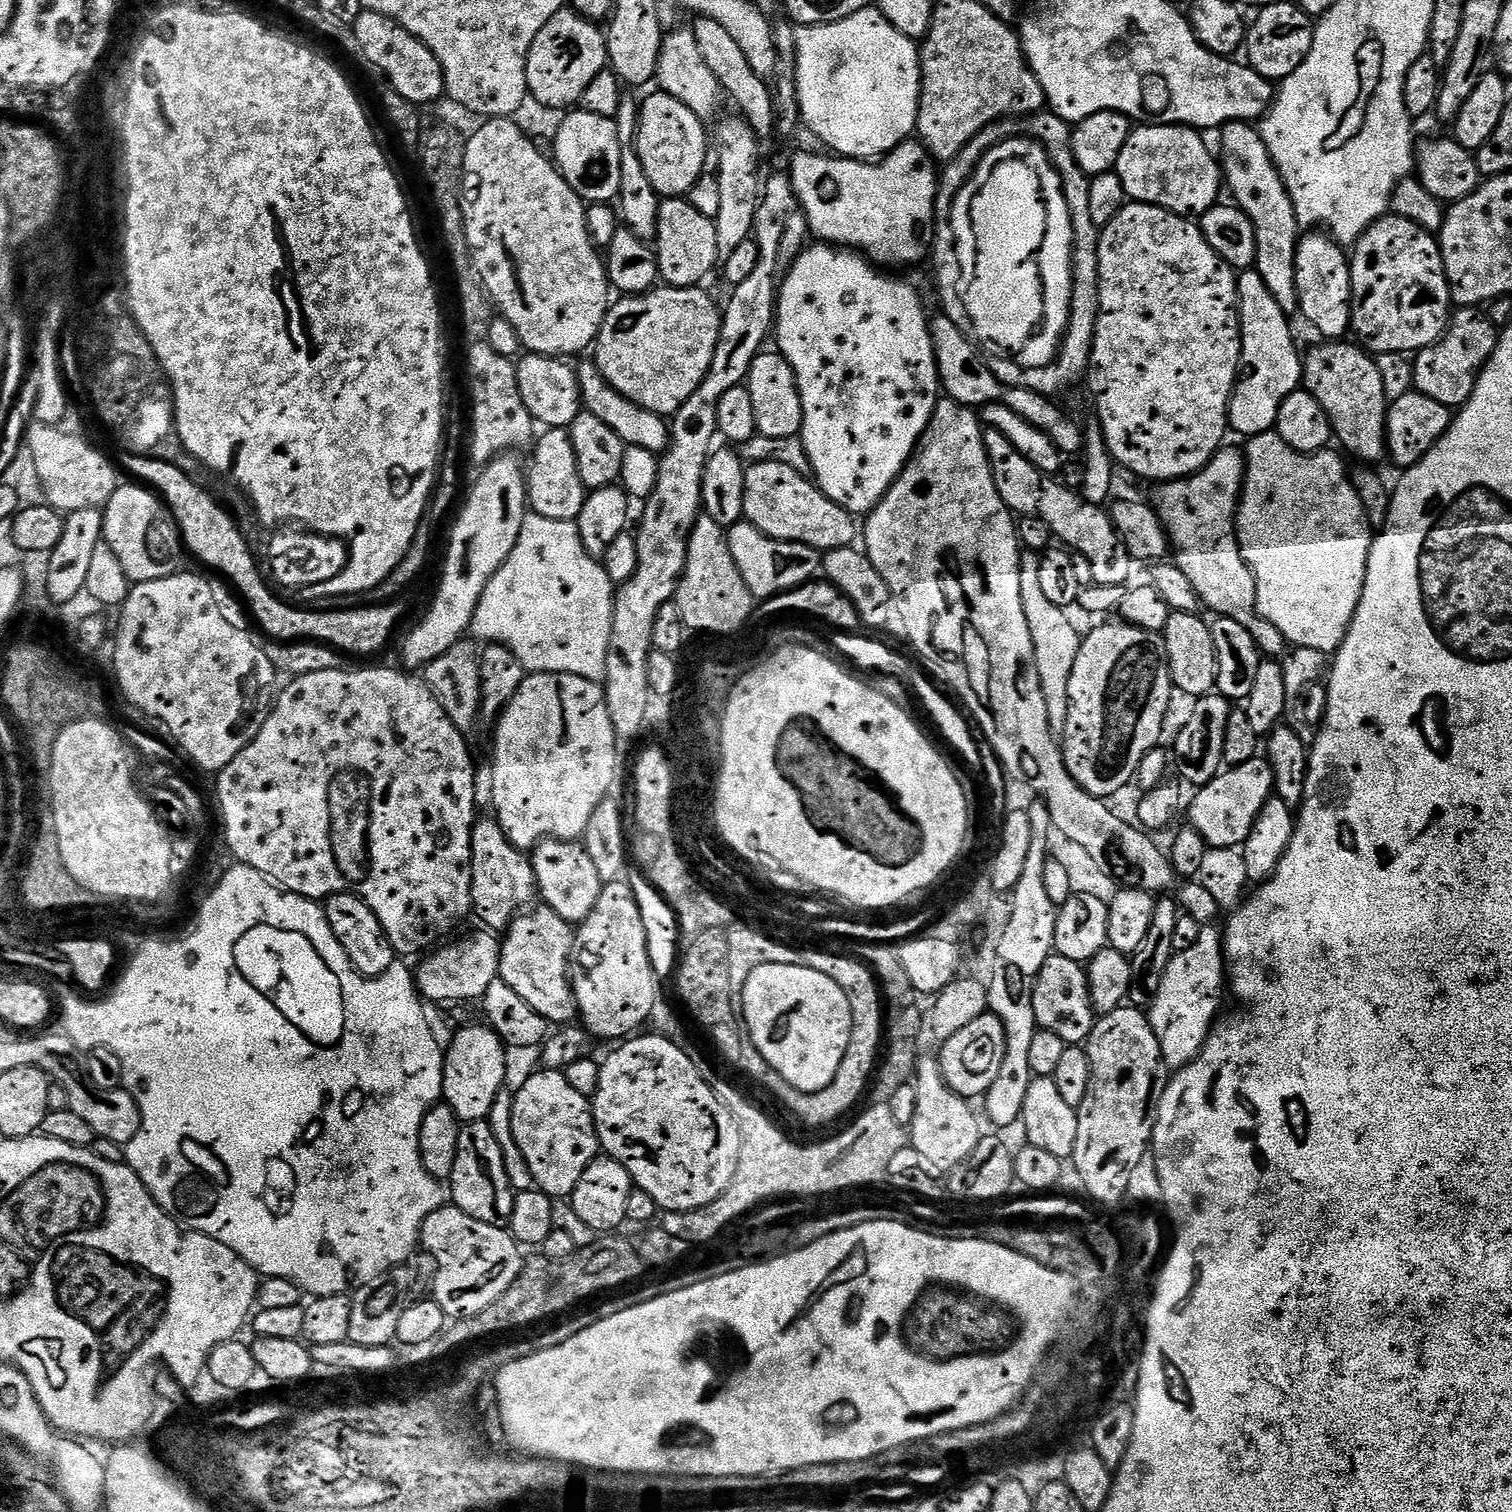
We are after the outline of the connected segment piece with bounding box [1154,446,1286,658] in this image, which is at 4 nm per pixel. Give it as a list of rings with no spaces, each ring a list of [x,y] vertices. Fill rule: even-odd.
[[[1221,447],[1220,451],[1210,458],[1210,462],[1200,472],[1192,476],[1185,476],[1182,480],[1169,480],[1161,483],[1156,492],[1154,509],[1167,532],[1171,547],[1176,550],[1174,563],[1186,574],[1190,585],[1197,592],[1201,605],[1205,609],[1216,612],[1217,617],[1233,620],[1246,630],[1254,638],[1257,648],[1268,658],[1283,657],[1286,641],[1282,633],[1270,622],[1259,619],[1256,614],[1256,579],[1248,568],[1248,564],[1240,553],[1240,543],[1236,541],[1236,513],[1240,507],[1240,494],[1244,491],[1244,454],[1238,447]]]

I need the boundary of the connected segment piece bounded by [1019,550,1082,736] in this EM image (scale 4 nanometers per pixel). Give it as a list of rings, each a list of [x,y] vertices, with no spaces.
[[[1023,551],[1020,555],[1019,590],[1022,595],[1023,613],[1030,626],[1031,640],[1035,646],[1035,665],[1038,666],[1039,682],[1046,698],[1047,716],[1053,735],[1063,735],[1066,726],[1066,714],[1069,713],[1070,671],[1080,649],[1081,633],[1078,634],[1070,615],[1065,609],[1047,601],[1043,593],[1042,582],[1038,579],[1040,556],[1037,553]]]

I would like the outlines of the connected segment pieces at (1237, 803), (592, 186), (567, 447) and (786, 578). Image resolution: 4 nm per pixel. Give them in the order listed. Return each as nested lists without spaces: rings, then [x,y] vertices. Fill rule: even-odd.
[[[1257,758],[1237,768],[1228,768],[1221,771],[1220,775],[1215,776],[1209,784],[1203,785],[1197,791],[1200,793],[1193,798],[1192,805],[1190,805],[1190,800],[1186,808],[1187,823],[1196,828],[1198,834],[1202,834],[1202,838],[1208,843],[1209,848],[1239,849],[1246,842],[1246,838],[1250,838],[1250,830],[1254,830],[1254,822],[1258,818],[1258,814],[1262,814],[1266,802],[1272,799],[1274,789],[1275,778],[1267,759]]]
[[[572,110],[554,132],[556,159],[561,176],[589,205],[608,204],[620,194],[622,182],[622,162],[616,121],[611,116],[599,116],[583,110]],[[569,115],[569,116],[568,116]]]
[[[550,428],[541,433],[531,449],[532,465],[526,468],[527,503],[531,511],[542,514],[542,518],[576,520],[582,514],[586,489],[578,470],[572,433],[567,428]]]
[[[747,522],[727,529],[726,539],[730,554],[734,554],[734,566],[738,566],[738,574],[742,574],[742,582],[746,582],[750,594],[760,602],[779,596],[781,592],[789,592],[791,588],[800,588],[822,568],[822,556],[817,549],[798,542],[775,540]]]

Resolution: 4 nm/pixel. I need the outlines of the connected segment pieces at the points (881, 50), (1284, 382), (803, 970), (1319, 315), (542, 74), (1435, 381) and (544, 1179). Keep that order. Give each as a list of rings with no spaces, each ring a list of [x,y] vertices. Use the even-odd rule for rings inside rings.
[[[869,6],[858,10],[858,14],[850,14],[850,18],[842,18],[833,24],[809,24],[796,28],[796,99],[800,101],[802,124],[814,130],[822,138],[828,150],[835,155],[853,160],[871,161],[883,158],[904,143],[916,132],[916,119],[920,109],[920,49],[917,41],[906,38],[883,14],[879,8]]]
[[[1244,270],[1237,275],[1236,303],[1240,309],[1240,374],[1228,403],[1228,426],[1233,433],[1251,438],[1275,429],[1282,402],[1301,387],[1304,366],[1288,325],[1290,317],[1274,302],[1262,274]]]
[[[807,963],[802,966],[758,966],[758,970],[754,970],[750,978],[746,978],[742,1002],[750,1038],[754,1046],[758,1046],[762,1058],[766,1058],[768,1065],[779,1076],[786,1078],[790,1086],[803,1092],[817,1092],[831,1086],[838,1074],[838,1066],[842,1066],[842,1058],[848,1049],[850,1034],[854,1027],[851,999],[834,978],[826,978],[826,974],[822,974],[820,969],[813,968]]]
[[[1312,230],[1301,235],[1296,251],[1296,285],[1298,286],[1299,315],[1305,316],[1318,331],[1323,339],[1336,342],[1349,335],[1352,327],[1352,265],[1345,249],[1337,244],[1331,236],[1320,230]]]
[[[573,10],[554,14],[534,38],[526,62],[526,82],[531,99],[548,108],[571,109],[579,105],[582,94],[599,72],[609,67],[608,41],[595,23]]]
[[[1464,306],[1459,311],[1451,317],[1448,331],[1438,343],[1415,353],[1416,365],[1412,368],[1415,391],[1453,410],[1463,408],[1472,396],[1480,372],[1492,356],[1498,339],[1498,329],[1488,320],[1487,311],[1476,306]]]
[[[539,1070],[515,1089],[512,1101],[512,1125],[518,1150],[530,1166],[532,1183],[548,1196],[571,1197],[578,1178],[586,1174],[586,1166],[601,1151],[596,1135],[596,1120],[592,1117],[589,1097],[578,1094],[564,1073]]]

